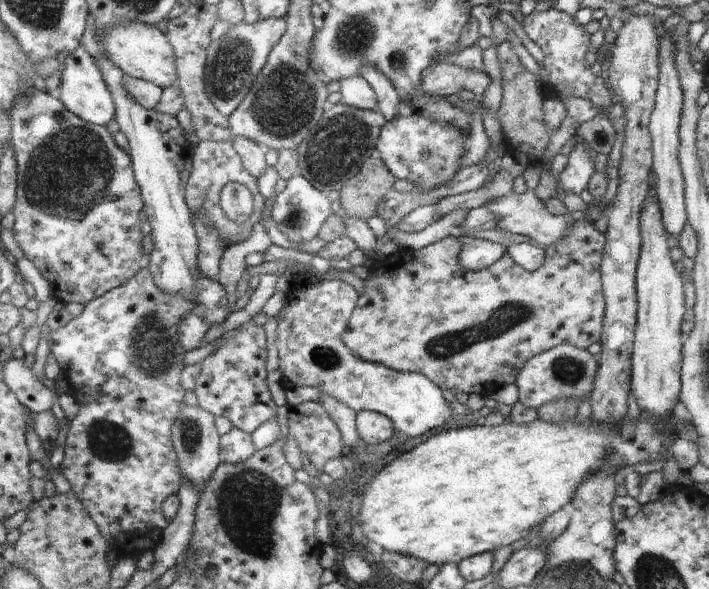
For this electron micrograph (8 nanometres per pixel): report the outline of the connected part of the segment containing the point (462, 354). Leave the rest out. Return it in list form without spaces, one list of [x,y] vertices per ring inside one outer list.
[[[581,219],[573,224],[570,236],[547,248],[546,262],[538,271],[533,272],[529,272],[522,265],[517,264],[509,253],[505,253],[499,262],[495,262],[489,268],[484,268],[481,272],[465,270],[461,262],[459,262],[462,239],[455,233],[453,236],[448,236],[435,242],[435,244],[426,246],[423,250],[399,249],[393,254],[387,255],[385,260],[369,261],[371,275],[363,281],[365,288],[359,297],[358,307],[353,309],[353,315],[350,323],[347,324],[343,340],[347,344],[347,348],[350,348],[355,356],[375,362],[375,364],[387,365],[399,372],[424,374],[429,380],[434,380],[439,388],[449,390],[453,395],[459,394],[459,392],[465,394],[478,393],[479,396],[488,395],[506,384],[516,384],[519,373],[523,370],[525,364],[529,362],[530,358],[541,354],[541,352],[551,350],[560,344],[572,344],[585,350],[591,344],[600,342],[604,329],[604,320],[606,319],[606,296],[602,282],[602,262],[606,244],[606,234],[601,234],[593,223]]]

